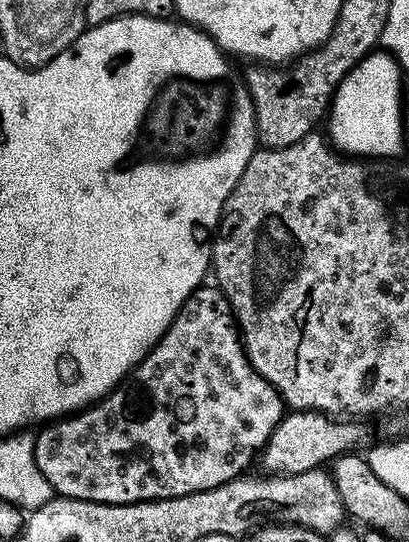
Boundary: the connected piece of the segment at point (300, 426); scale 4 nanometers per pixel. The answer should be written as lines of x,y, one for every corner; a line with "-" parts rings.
292,410
284,414
262,449
261,463
263,459
264,472
272,475
296,475
322,468
339,455
358,452
369,443
367,427
363,423
366,422
324,415
322,411

